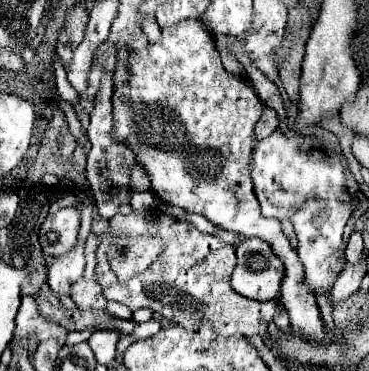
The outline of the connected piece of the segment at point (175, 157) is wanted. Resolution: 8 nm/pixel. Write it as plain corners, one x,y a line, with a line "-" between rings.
198,19
180,21
178,25
162,29
162,39
158,43
150,43
144,51
132,51
128,59
128,81
124,83
124,87
118,87
112,97
114,139
130,145
132,153
136,155
136,163
144,167
150,177
152,191
160,199
188,213
204,215
220,229
234,231
242,237
260,237
262,241
266,241
274,249
274,255
284,263
280,301
290,315
292,329
306,339
324,343
324,325
320,319
316,297
304,283
304,265
298,259
296,251
290,247
288,237
282,233
280,221
264,219
260,215
260,205
252,189
250,161
254,147
254,125
264,111
262,101
252,89
252,83
248,79
226,73
212,35

